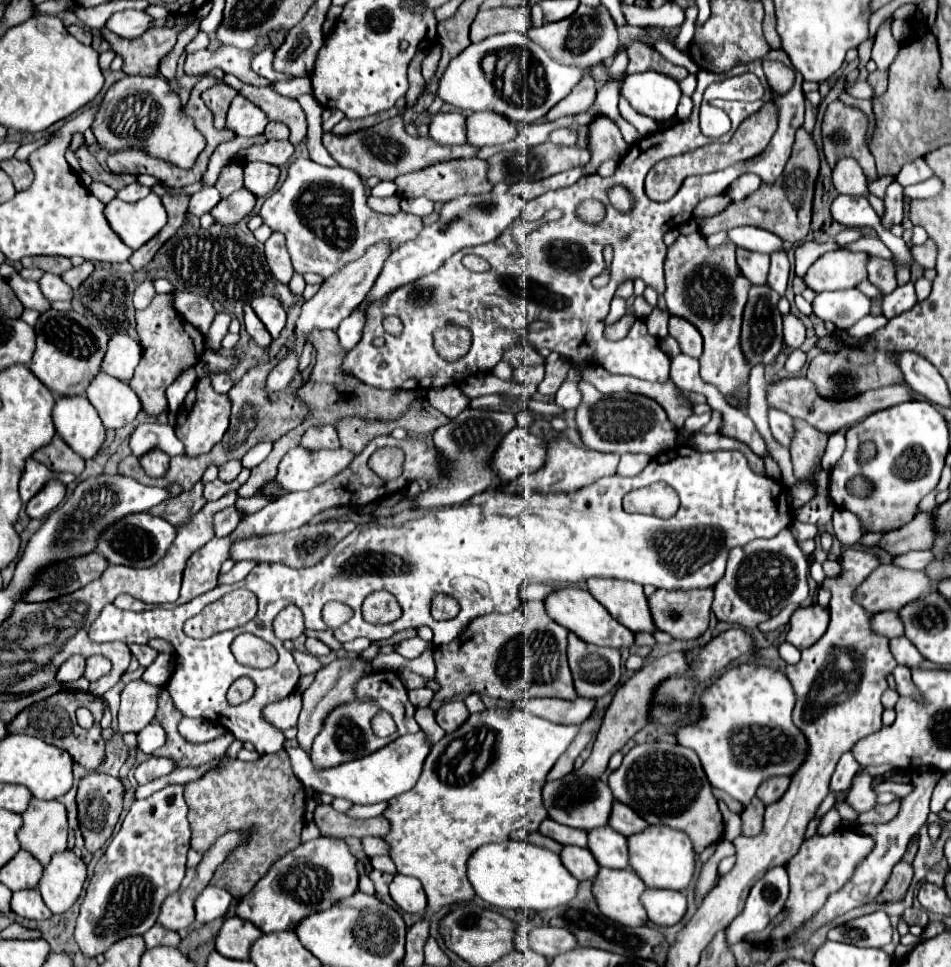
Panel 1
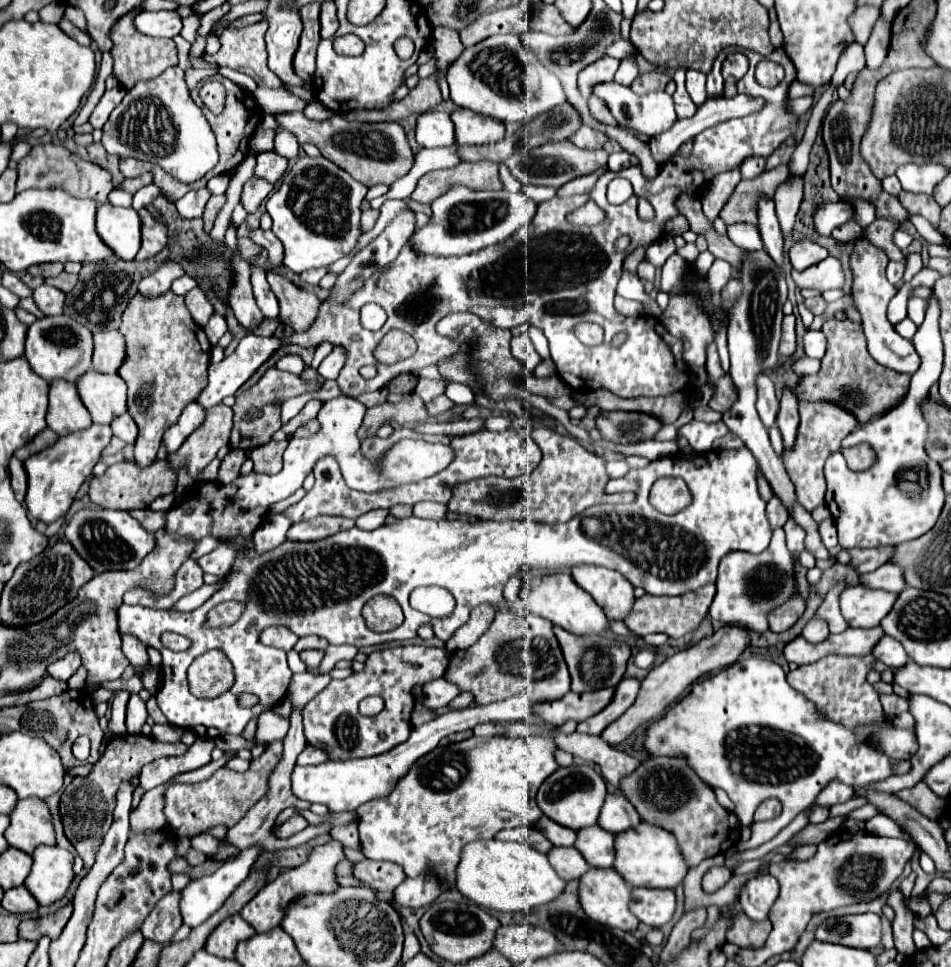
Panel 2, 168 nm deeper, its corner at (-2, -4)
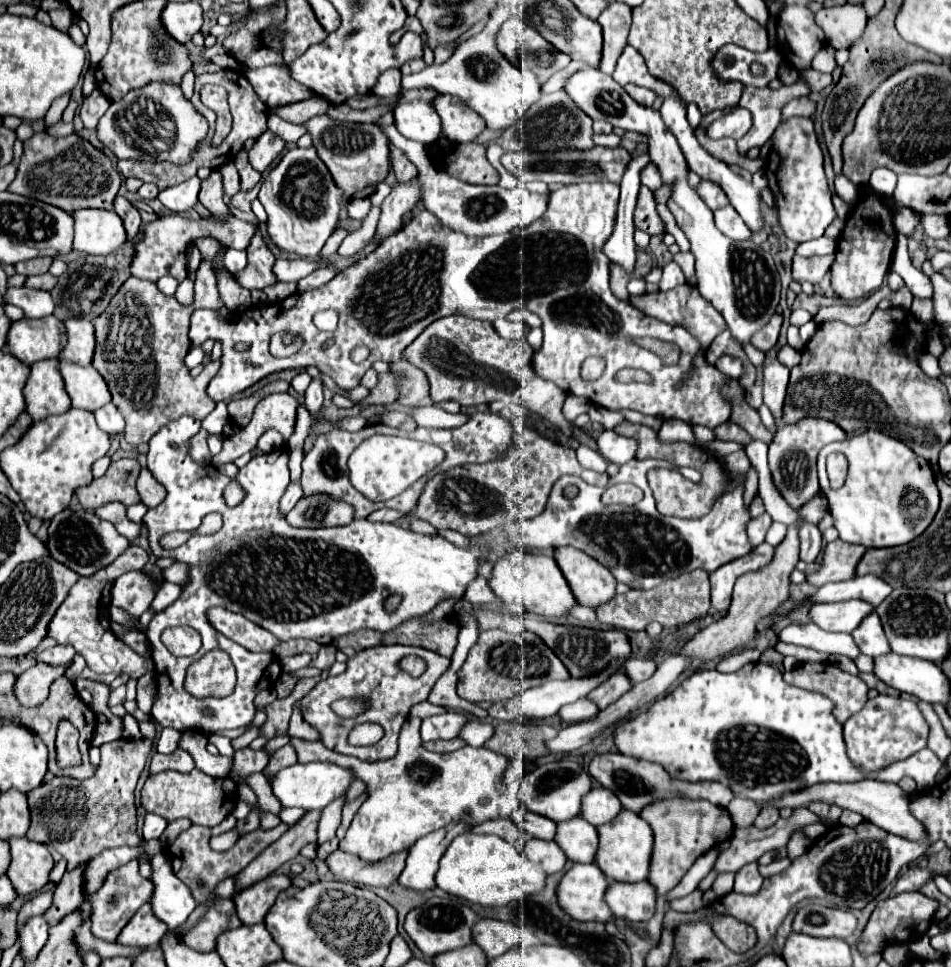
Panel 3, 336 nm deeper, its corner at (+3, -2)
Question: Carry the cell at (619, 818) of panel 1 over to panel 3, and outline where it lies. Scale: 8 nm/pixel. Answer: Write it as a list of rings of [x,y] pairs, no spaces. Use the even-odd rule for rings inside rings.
[[[595,787],[581,805],[581,817],[585,817],[593,827],[611,823],[621,813],[621,803],[617,795],[613,795],[605,787]]]

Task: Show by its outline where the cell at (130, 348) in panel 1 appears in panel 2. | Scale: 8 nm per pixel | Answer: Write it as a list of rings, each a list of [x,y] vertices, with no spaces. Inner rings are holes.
[[[96,329],[92,333],[92,339],[94,339],[92,369],[98,373],[118,373],[118,367],[122,365],[122,359],[126,355],[122,335],[118,331]]]

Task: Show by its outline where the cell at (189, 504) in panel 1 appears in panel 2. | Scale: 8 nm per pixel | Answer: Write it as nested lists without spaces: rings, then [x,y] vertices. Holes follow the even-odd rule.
[[[140,509],[140,511],[130,511],[130,515],[150,533],[156,533],[158,529],[164,527],[164,511],[162,513],[150,513],[148,509]]]

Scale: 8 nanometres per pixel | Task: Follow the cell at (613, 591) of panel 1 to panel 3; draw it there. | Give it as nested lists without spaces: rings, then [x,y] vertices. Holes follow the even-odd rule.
[[[559,547],[555,561],[581,605],[595,609],[613,599],[617,587],[613,573],[587,553],[575,547]]]

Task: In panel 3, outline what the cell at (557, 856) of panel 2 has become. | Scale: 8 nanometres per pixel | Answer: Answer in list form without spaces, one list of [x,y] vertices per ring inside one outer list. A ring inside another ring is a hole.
[[[529,839],[525,843],[525,853],[529,855],[531,861],[539,863],[545,869],[545,873],[549,873],[549,875],[563,871],[565,863],[567,863],[563,849],[555,841]]]

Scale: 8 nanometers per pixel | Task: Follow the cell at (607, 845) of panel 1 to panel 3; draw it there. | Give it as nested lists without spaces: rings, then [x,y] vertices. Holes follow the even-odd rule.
[[[573,817],[569,821],[557,823],[555,843],[565,851],[567,859],[575,863],[595,863],[599,835],[597,829],[583,817]]]

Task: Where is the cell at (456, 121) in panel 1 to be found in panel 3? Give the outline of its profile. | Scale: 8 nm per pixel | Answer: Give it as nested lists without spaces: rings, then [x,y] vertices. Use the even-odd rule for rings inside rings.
[[[427,101],[403,103],[395,109],[395,127],[407,139],[419,141],[423,145],[433,145],[441,137],[441,119],[437,111]]]

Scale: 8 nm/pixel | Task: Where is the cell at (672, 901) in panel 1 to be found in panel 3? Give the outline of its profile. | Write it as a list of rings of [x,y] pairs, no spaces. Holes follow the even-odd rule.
[[[649,881],[641,883],[613,883],[605,895],[607,905],[617,919],[633,923],[649,921],[655,915],[657,893]]]

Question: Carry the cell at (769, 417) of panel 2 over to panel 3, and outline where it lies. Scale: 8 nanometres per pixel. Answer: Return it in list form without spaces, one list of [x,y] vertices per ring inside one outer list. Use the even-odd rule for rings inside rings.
[[[723,355],[723,357],[715,363],[715,367],[717,367],[723,375],[727,375],[727,377],[731,377],[731,379],[737,379],[737,381],[745,375],[745,365],[741,363],[741,359],[737,359],[737,357],[733,357],[733,355]]]

